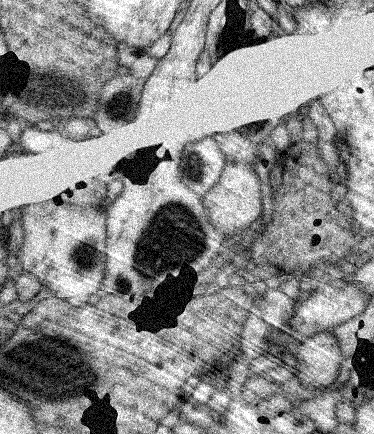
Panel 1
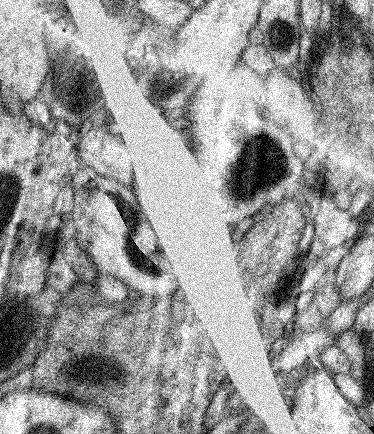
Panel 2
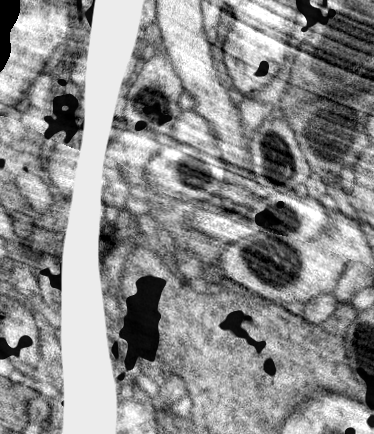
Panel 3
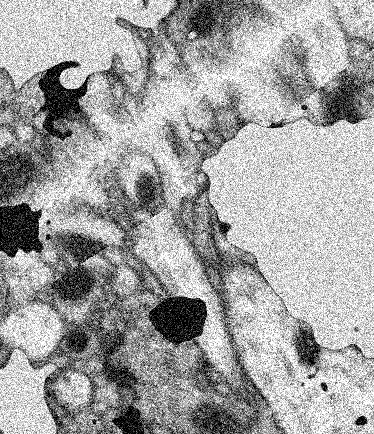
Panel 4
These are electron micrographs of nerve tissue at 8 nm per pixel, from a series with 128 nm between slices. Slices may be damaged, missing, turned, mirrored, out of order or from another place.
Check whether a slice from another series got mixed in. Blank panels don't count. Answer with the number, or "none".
none

